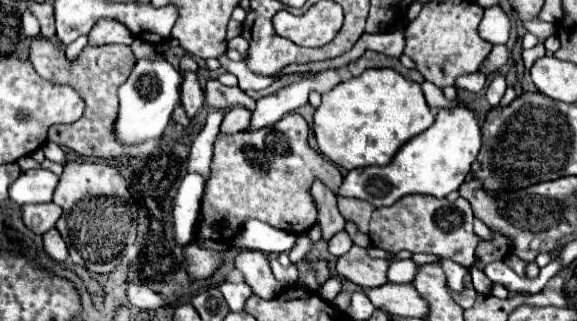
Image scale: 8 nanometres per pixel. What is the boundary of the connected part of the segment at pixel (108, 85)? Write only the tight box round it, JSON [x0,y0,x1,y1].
[30,36,160,158]

